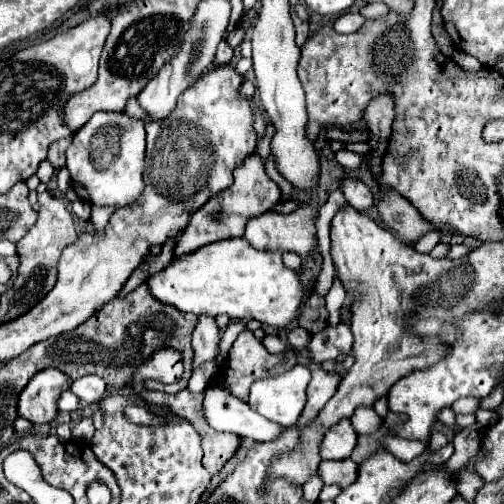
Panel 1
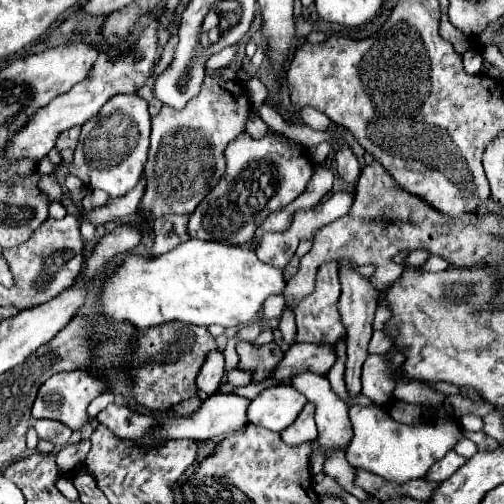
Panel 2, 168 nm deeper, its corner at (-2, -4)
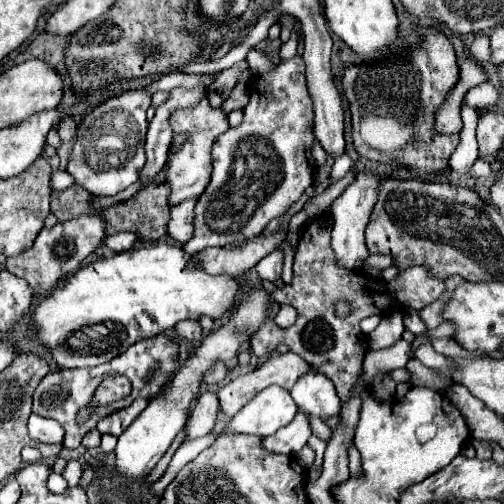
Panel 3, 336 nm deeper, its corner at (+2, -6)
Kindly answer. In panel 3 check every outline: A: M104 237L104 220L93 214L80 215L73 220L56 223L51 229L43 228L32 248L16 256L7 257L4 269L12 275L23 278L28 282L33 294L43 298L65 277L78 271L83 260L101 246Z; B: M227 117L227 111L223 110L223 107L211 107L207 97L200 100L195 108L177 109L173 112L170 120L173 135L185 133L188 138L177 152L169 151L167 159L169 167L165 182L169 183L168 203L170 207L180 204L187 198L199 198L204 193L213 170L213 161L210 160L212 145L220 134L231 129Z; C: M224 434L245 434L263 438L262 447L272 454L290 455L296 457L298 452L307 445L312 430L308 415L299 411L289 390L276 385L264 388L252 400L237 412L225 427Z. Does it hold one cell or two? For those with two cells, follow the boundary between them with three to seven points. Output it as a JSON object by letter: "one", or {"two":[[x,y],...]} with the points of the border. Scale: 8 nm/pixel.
{"A":"one","B":"one","C":{"two":[[299,411],[289,423],[263,439]]}}

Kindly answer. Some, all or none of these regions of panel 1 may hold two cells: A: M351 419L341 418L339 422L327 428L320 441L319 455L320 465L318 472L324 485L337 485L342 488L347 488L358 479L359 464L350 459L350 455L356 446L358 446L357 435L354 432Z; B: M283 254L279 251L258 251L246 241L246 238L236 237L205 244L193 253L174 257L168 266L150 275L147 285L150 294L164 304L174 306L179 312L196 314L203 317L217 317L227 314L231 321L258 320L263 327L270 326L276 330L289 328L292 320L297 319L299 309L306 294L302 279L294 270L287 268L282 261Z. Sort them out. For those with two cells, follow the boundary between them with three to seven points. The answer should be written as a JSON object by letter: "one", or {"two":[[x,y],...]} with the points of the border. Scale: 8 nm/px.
{"A":{"two":[[349,458],[335,460],[321,461]]},"B":"one"}

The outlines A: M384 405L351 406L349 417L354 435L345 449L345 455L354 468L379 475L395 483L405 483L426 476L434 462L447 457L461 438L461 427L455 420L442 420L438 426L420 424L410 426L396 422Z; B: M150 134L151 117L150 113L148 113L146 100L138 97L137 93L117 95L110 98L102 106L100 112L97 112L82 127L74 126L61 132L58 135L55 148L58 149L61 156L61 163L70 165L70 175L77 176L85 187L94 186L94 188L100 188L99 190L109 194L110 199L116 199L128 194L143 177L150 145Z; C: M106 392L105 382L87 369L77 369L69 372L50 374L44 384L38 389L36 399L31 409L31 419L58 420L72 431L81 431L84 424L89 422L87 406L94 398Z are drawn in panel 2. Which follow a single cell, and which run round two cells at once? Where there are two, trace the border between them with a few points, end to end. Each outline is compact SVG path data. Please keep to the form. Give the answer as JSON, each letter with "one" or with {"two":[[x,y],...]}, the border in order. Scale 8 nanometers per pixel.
{"A":"one","B":{"two":[[81,127],[75,146],[70,164]]},"C":"one"}

